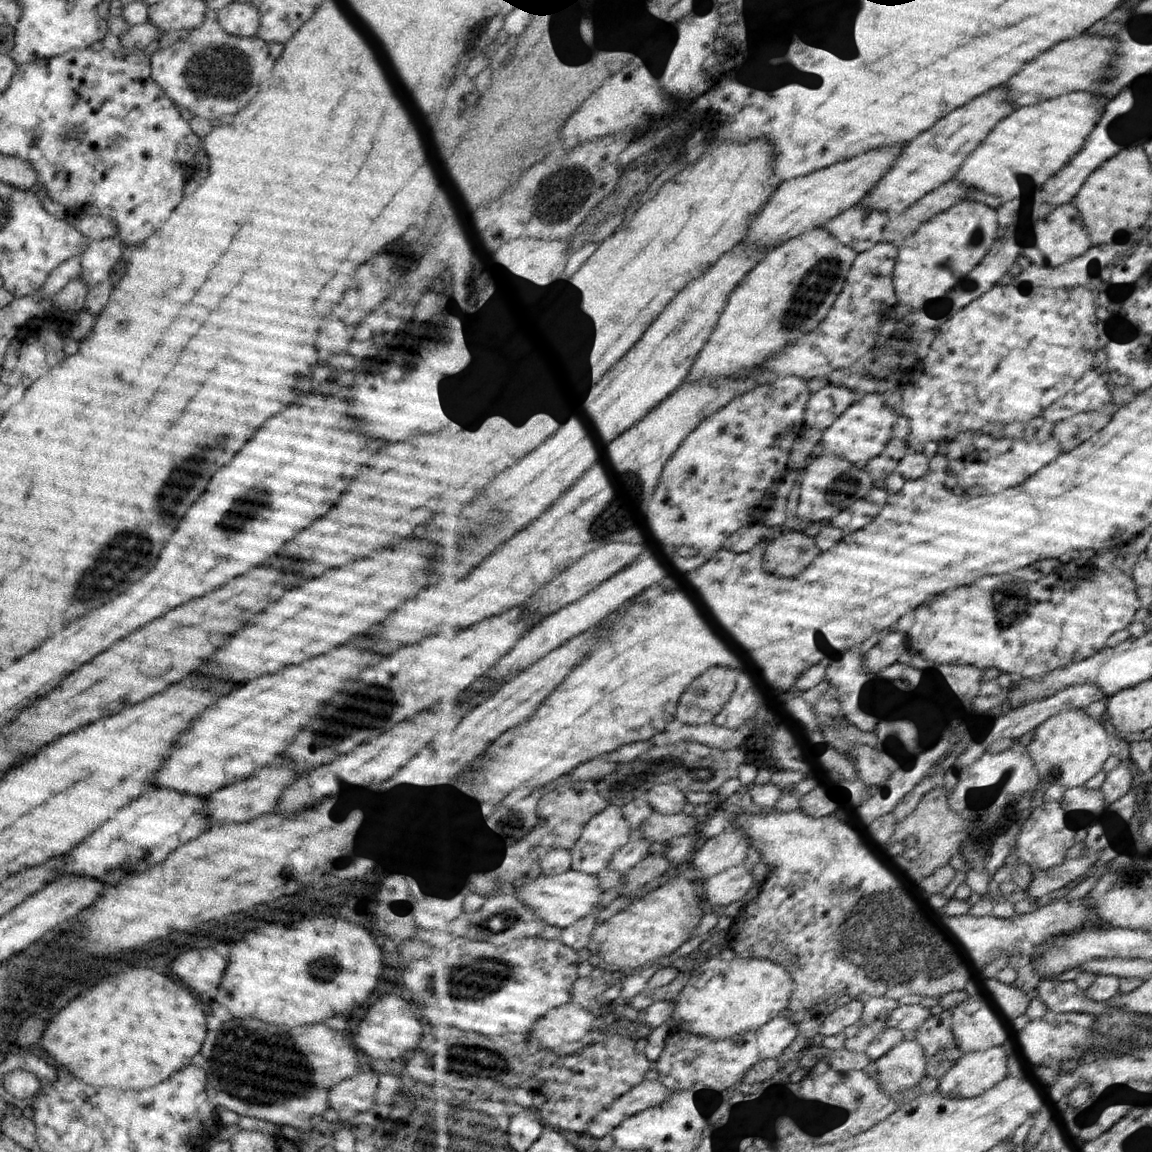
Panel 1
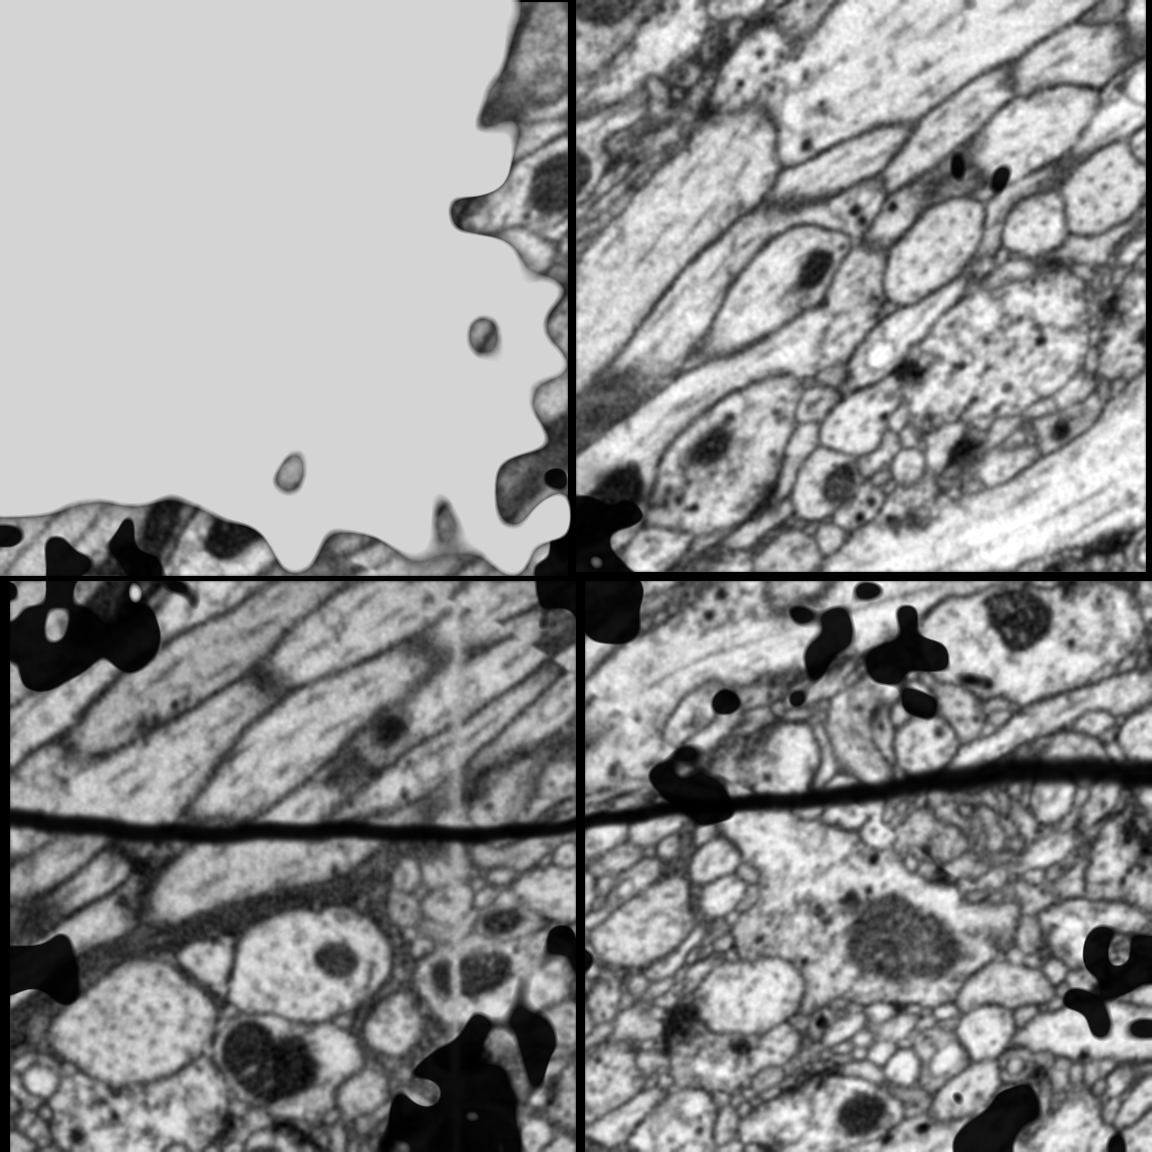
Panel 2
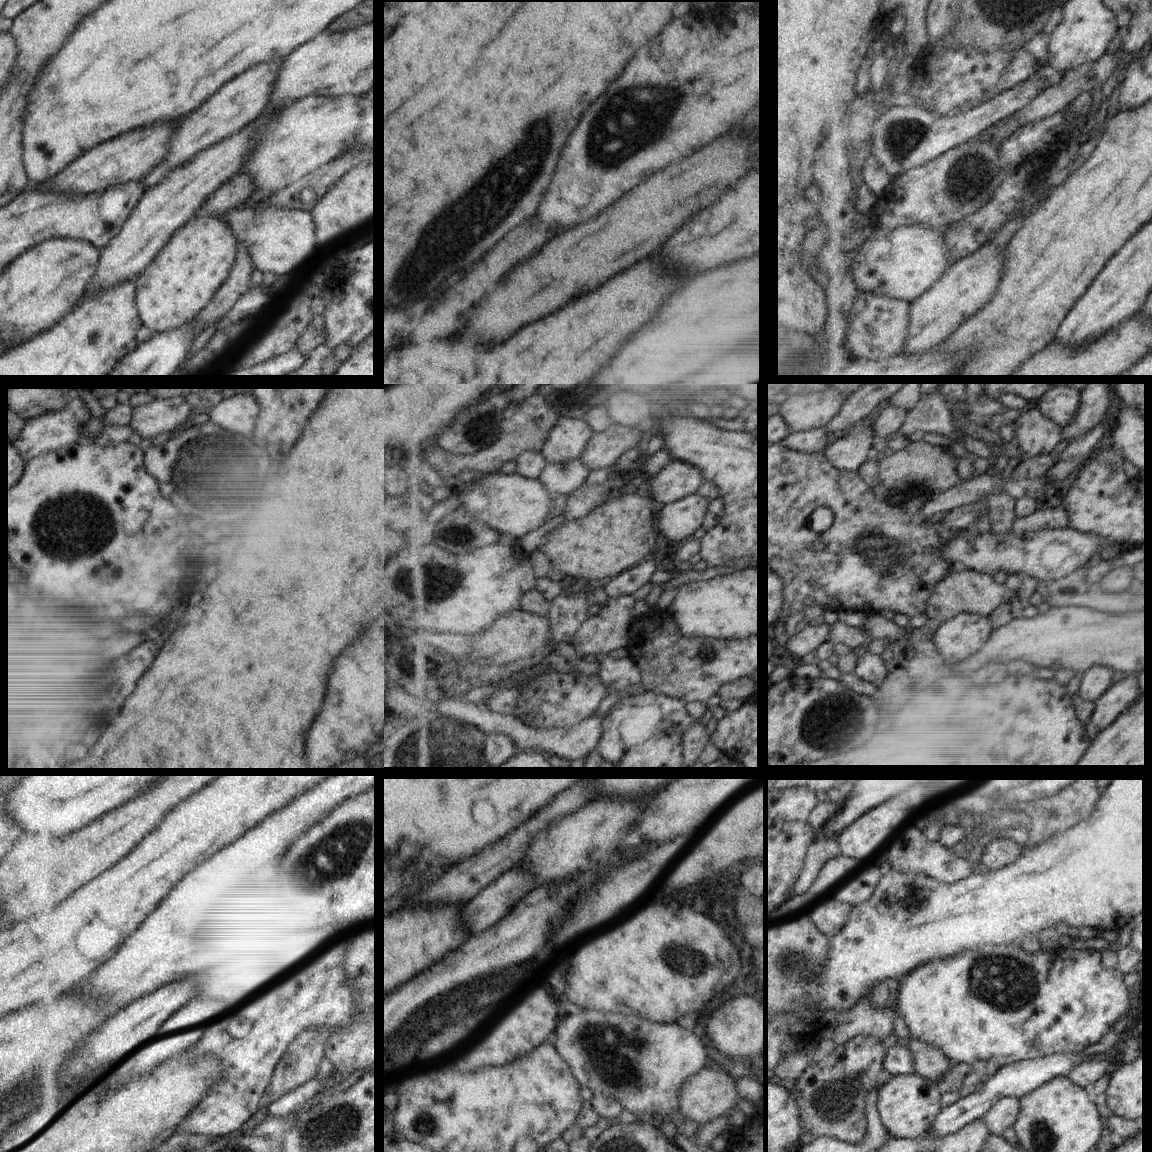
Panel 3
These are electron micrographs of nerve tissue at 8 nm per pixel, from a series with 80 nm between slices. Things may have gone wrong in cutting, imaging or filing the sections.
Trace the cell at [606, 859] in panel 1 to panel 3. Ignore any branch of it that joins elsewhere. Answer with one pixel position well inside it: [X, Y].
[567, 442]

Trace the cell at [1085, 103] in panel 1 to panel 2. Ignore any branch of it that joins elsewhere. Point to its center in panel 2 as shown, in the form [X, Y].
[1032, 132]

